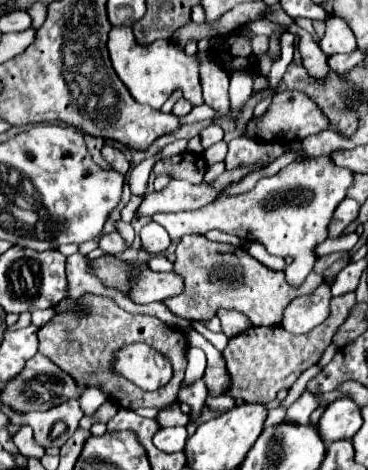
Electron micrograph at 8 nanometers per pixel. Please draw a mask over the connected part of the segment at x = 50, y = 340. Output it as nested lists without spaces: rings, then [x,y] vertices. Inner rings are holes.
[[[87,293],[83,295],[83,309],[81,311],[65,311],[55,313],[53,319],[39,329],[39,353],[49,357],[57,367],[61,367],[67,375],[71,375],[77,383],[77,387],[87,389],[89,385],[99,387],[113,403],[123,403],[129,409],[135,407],[165,407],[173,401],[177,401],[179,385],[185,375],[187,367],[187,339],[185,333],[177,327],[165,325],[161,319],[151,315],[133,315],[123,311],[113,299]],[[129,343],[147,343],[149,347],[157,349],[159,353],[171,357],[173,363],[173,379],[167,383],[165,389],[147,393],[139,391],[141,395],[133,397],[123,391],[121,385],[127,385],[129,381],[123,379],[115,371],[115,351],[121,345]],[[129,399],[129,401],[127,401]]]

